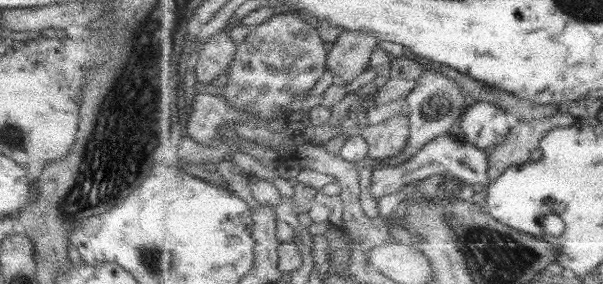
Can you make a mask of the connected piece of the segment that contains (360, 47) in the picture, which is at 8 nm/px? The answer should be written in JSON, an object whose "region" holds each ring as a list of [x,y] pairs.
{"region":[[[343,30],[328,52],[328,66],[333,72],[334,82],[347,89],[369,68],[374,48],[380,41],[375,33]]]}

